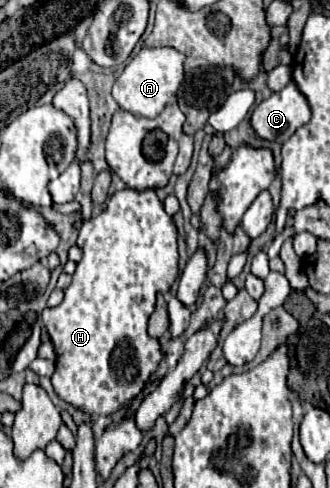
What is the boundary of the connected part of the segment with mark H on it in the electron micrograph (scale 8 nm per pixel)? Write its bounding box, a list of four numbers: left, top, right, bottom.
[43,187,179,415]

